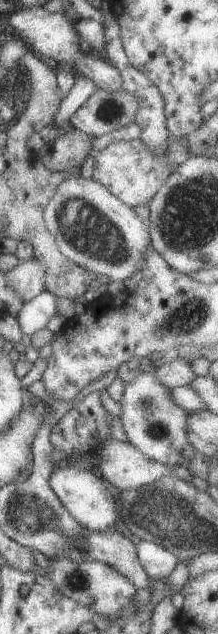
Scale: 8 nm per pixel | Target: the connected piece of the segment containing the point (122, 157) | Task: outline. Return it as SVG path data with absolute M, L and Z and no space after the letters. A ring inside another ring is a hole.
M172 136L167 142L167 150L161 156L155 156L151 152L151 148L139 139L113 141L95 154L92 178L103 188L107 188L123 204L133 209L135 206L147 205L153 194L165 182L167 176L174 172L175 168L189 156L187 144Z

